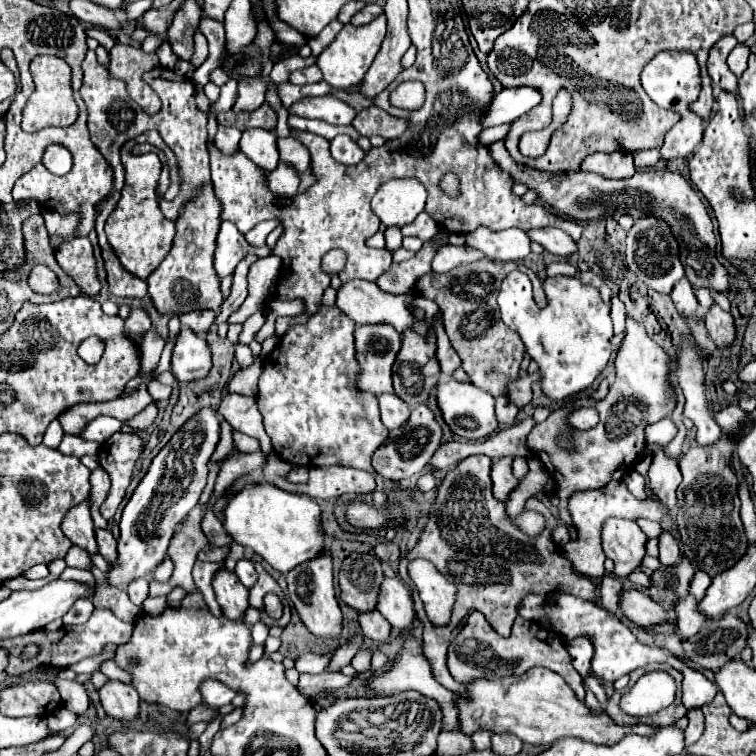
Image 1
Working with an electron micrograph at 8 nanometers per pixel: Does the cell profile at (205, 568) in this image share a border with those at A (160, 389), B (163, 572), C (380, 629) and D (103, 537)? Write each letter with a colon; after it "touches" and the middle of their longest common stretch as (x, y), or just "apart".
A: apart
B: apart
C: apart
D: apart

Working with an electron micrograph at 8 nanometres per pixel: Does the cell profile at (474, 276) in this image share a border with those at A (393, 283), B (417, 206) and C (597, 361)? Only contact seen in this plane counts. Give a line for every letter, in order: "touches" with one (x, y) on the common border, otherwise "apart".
A: touches (419, 280)
B: apart
C: touches (503, 320)

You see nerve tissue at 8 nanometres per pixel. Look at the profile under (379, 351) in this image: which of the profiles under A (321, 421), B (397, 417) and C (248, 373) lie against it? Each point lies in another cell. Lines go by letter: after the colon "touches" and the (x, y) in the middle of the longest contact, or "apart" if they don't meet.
A: touches (360, 367)
B: touches (384, 393)
C: apart

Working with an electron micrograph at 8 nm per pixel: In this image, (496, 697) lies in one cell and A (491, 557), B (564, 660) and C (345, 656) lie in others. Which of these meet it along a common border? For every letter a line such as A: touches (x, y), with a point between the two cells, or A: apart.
A: touches (468, 694)
B: touches (530, 669)
C: apart

